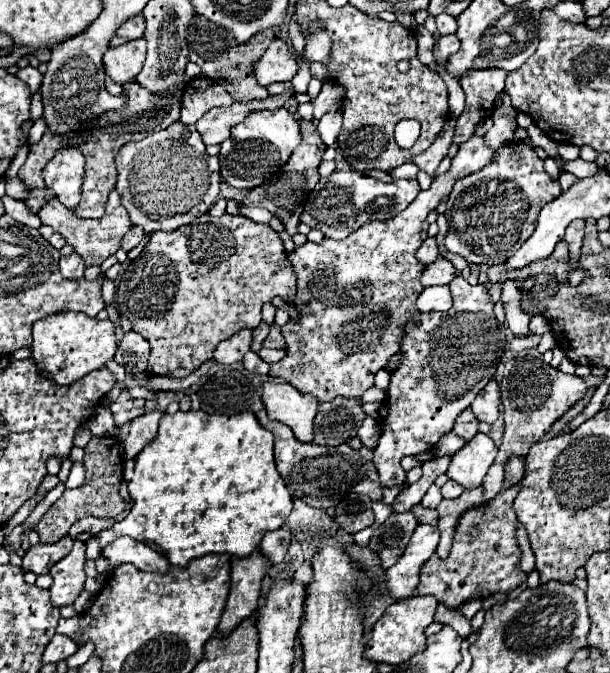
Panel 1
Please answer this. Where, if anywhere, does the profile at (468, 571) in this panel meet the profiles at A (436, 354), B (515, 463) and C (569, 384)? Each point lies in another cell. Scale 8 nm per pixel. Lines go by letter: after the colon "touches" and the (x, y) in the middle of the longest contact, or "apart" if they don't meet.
A: apart
B: touches (512, 483)
C: touches (495, 495)

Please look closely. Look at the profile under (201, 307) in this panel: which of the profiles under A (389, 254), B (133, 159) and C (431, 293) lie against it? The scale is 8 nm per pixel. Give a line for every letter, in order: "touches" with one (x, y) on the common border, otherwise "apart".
A: touches (295, 277)
B: touches (179, 225)
C: apart

